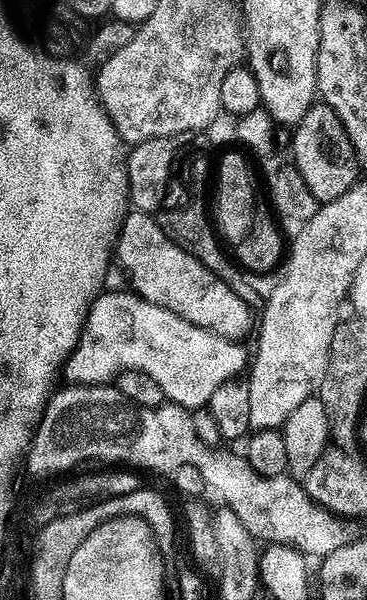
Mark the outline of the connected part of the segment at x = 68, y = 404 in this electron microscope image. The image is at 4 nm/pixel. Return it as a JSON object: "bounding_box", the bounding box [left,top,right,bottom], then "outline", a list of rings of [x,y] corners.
{"bounding_box":[29,384,351,558],"outline":[[[109,384],[64,387],[58,387],[46,400],[45,412],[29,441],[30,467],[43,478],[84,460],[106,460],[109,466],[125,464],[121,466],[165,474],[179,470],[179,466],[195,466],[203,474],[206,489],[239,516],[256,541],[292,544],[309,558],[323,558],[349,543],[351,533],[345,529],[346,523],[320,508],[292,475],[261,476],[244,455],[207,447],[195,430],[190,409],[168,402],[159,408],[141,408]]]}

